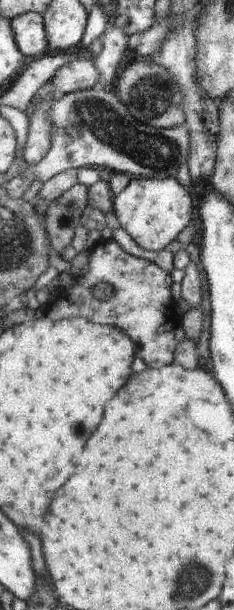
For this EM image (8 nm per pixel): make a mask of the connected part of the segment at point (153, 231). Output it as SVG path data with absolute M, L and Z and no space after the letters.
M136 178L118 195L113 197L113 211L120 228L130 234L132 240L146 250L162 250L190 224L192 198L176 182L175 178Z

